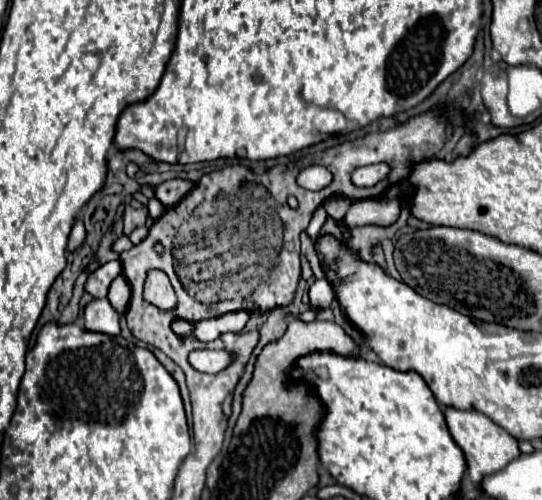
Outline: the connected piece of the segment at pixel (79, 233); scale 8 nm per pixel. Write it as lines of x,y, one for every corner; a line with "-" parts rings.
77,218
73,228
71,228
71,234
69,234
69,250
77,250
85,240
85,226
83,226
83,220

